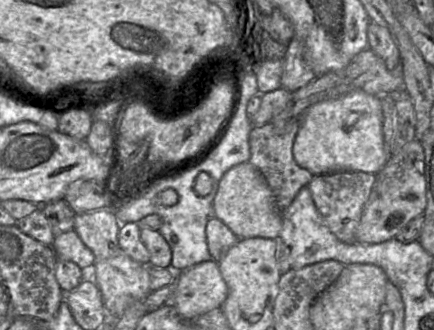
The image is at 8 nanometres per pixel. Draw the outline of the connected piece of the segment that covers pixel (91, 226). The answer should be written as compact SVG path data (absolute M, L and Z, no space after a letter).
M114 208L76 214L74 230L97 260L113 257L120 252L118 233L121 223Z

